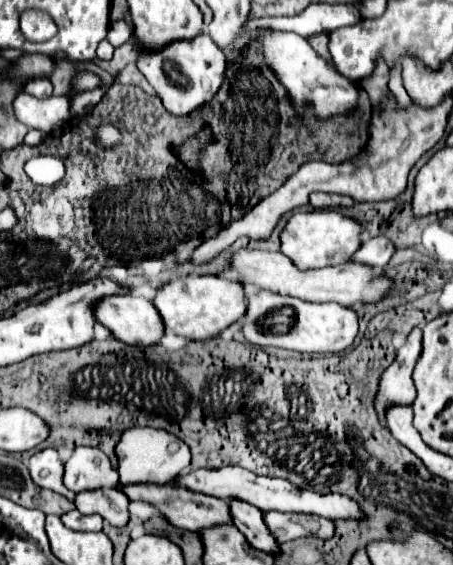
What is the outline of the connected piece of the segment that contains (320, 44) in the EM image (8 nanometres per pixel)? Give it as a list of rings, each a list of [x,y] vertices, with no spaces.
[[[317,33],[317,35],[311,35],[311,37],[307,37],[307,41],[311,43],[311,47],[315,47],[315,51],[329,63],[329,65],[333,65],[331,63],[331,55],[327,53],[327,37],[329,37],[329,33]]]

